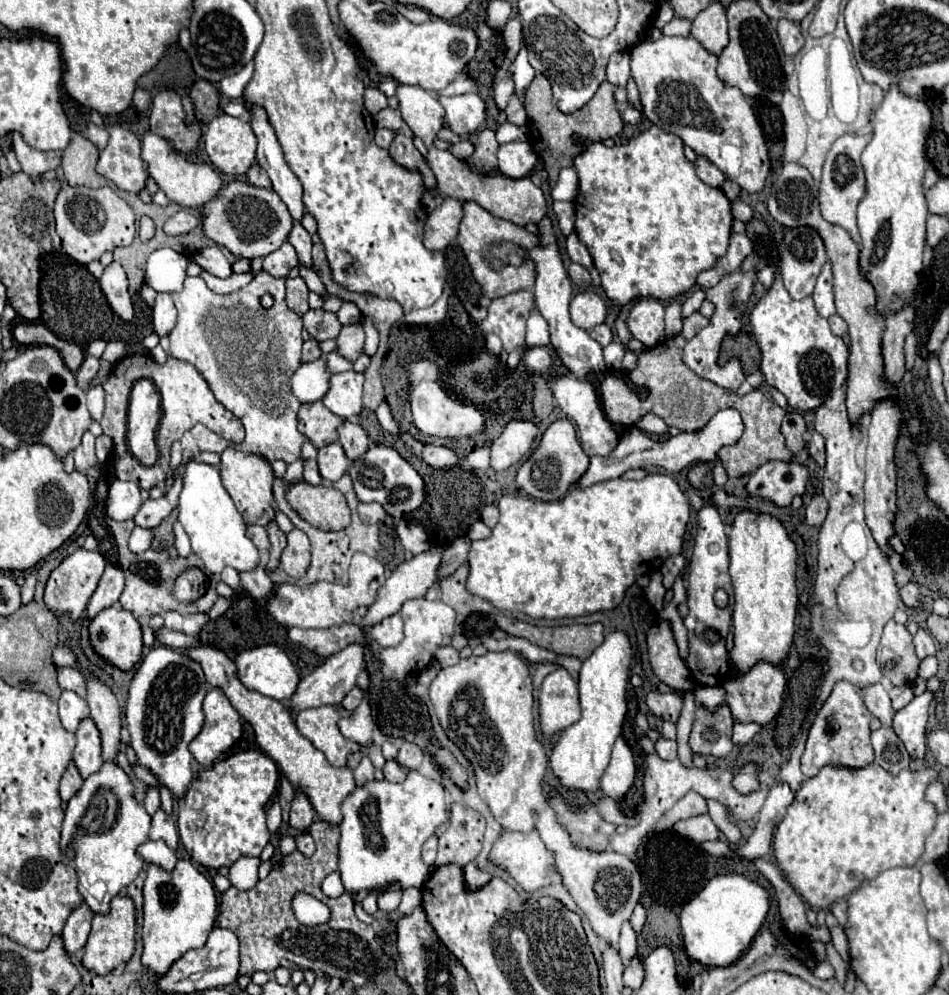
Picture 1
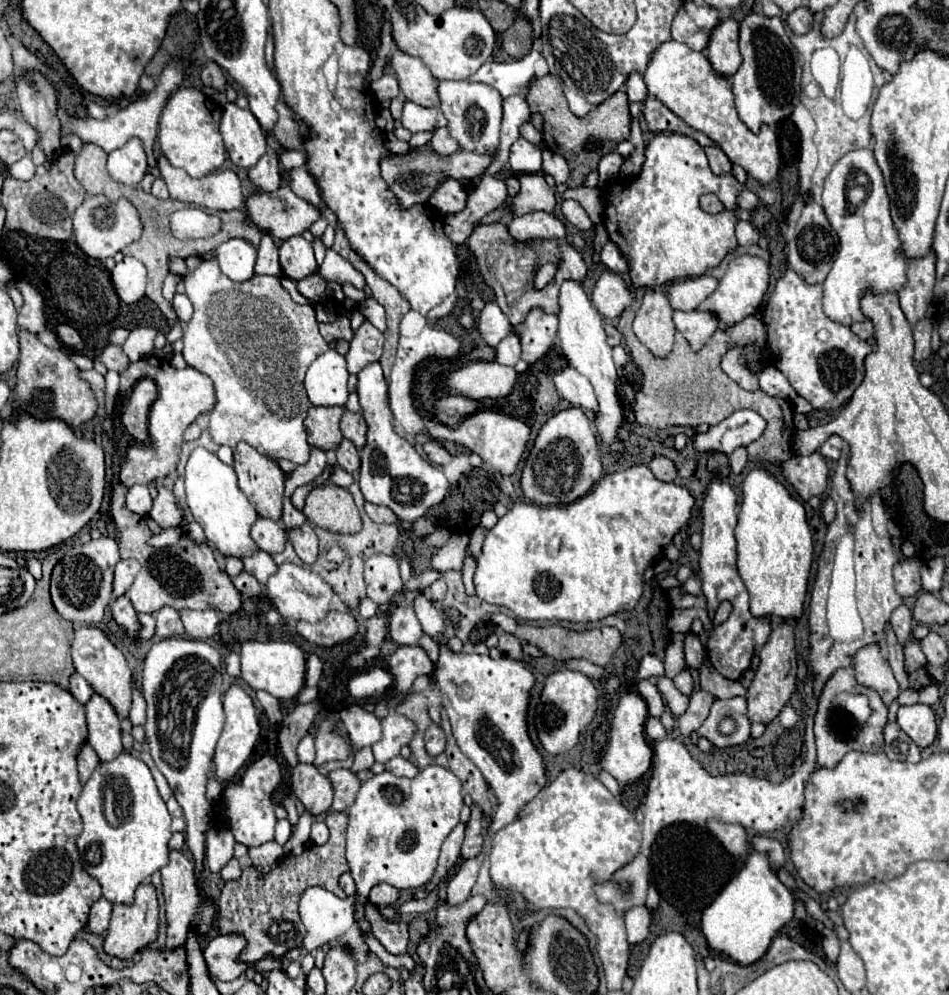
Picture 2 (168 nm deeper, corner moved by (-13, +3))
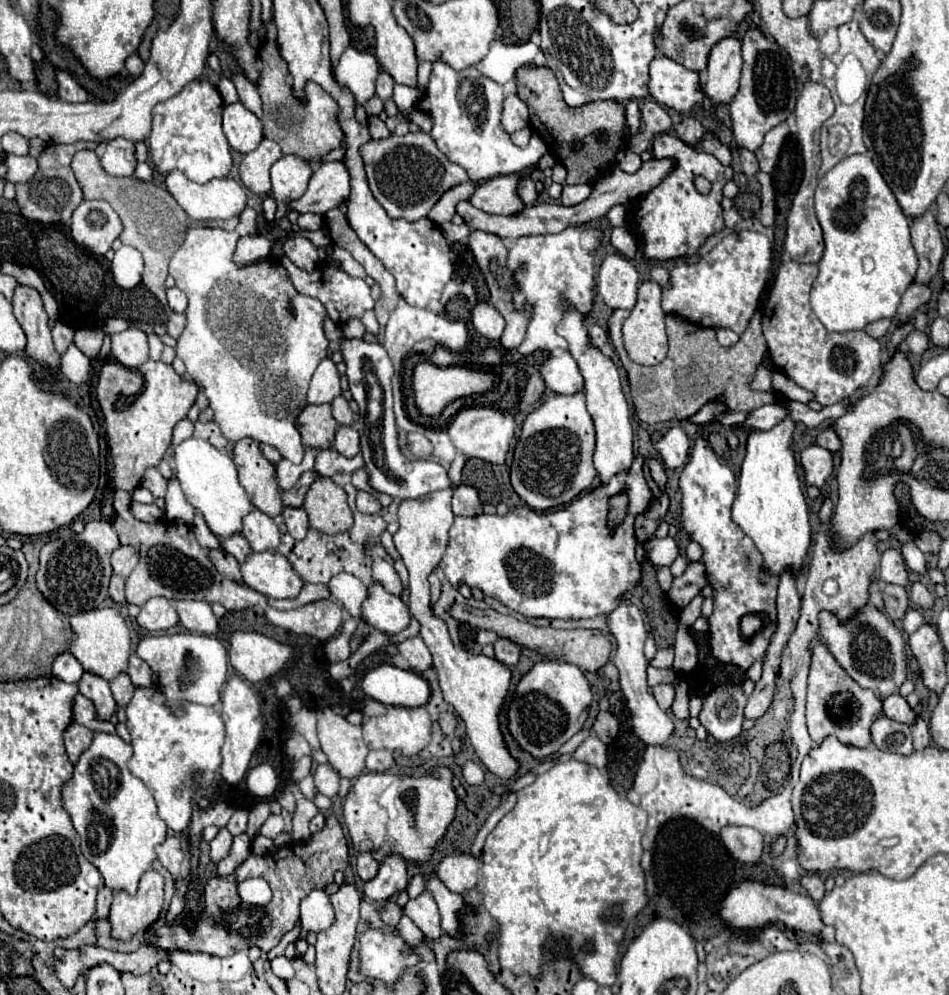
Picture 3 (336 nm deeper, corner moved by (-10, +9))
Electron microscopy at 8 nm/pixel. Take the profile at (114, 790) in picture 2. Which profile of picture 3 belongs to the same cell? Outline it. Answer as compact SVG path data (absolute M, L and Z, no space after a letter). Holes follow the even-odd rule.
M96 732L90 748L82 752L78 762L74 764L72 778L62 788L62 802L64 810L70 814L76 832L82 838L82 854L100 870L106 886L112 890L126 890L128 894L134 894L138 890L140 876L152 868L152 862L156 860L154 848L166 838L168 826L158 816L158 806L150 788L140 778L130 774L130 756L132 746L126 744L118 734Z

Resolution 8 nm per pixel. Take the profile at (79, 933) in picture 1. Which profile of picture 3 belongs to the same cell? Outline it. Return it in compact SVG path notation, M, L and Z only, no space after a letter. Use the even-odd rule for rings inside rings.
M102 888L98 892L98 902L96 902L96 916L98 918L108 918L108 912L110 912L110 904L112 904L112 890L110 888Z

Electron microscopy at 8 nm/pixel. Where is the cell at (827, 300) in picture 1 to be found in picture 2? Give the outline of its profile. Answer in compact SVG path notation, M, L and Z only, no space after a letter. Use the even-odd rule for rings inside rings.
M851 150L833 166L823 188L823 210L839 234L841 244L839 256L823 282L823 310L831 320L851 326L853 322L865 320L859 310L859 298L869 288L875 292L897 292L905 284L907 262L899 254L901 242L889 216L889 198L873 150ZM869 224L875 224L875 238L871 238Z

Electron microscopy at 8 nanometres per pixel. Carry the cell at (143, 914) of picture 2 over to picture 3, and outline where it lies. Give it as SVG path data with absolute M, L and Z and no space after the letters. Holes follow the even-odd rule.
M148 870L138 886L138 892L130 896L126 890L114 892L110 910L112 936L118 940L130 940L136 932L146 930L160 916L164 902L164 878Z

